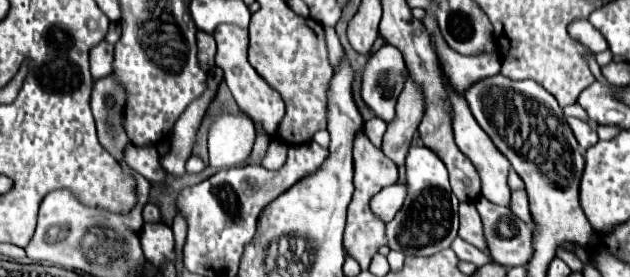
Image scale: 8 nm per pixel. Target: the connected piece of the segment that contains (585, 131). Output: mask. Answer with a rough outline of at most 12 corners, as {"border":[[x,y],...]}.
{"border":[[569,117],[581,149],[589,149],[599,141],[595,127]]}

